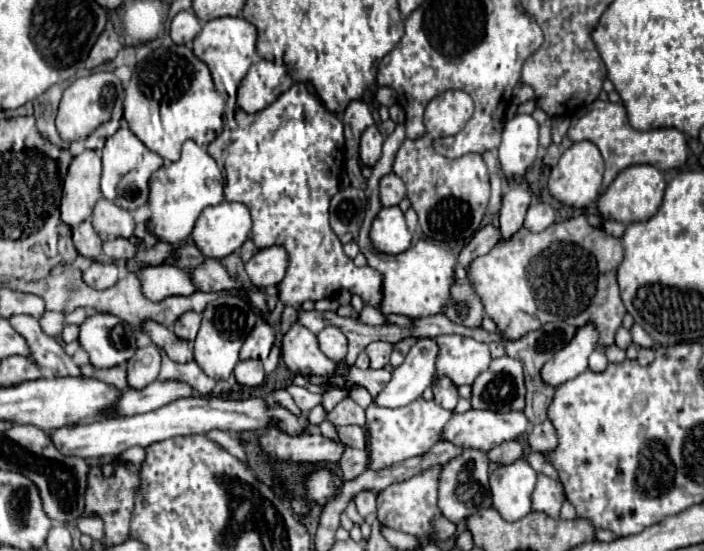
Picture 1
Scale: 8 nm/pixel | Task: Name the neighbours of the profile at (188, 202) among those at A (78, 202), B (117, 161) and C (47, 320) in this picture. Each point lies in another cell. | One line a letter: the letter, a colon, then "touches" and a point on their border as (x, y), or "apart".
A: apart
B: touches (148, 182)
C: apart

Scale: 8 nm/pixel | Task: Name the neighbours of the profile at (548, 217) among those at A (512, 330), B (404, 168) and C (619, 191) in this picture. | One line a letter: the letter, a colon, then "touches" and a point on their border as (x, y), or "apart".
A: touches (540, 231)
B: apart
C: apart

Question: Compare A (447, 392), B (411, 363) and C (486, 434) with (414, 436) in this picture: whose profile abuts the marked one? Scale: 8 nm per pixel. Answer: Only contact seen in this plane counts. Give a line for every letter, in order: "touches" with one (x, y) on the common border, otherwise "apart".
A: touches (441, 406)
B: touches (396, 407)
C: touches (445, 424)

